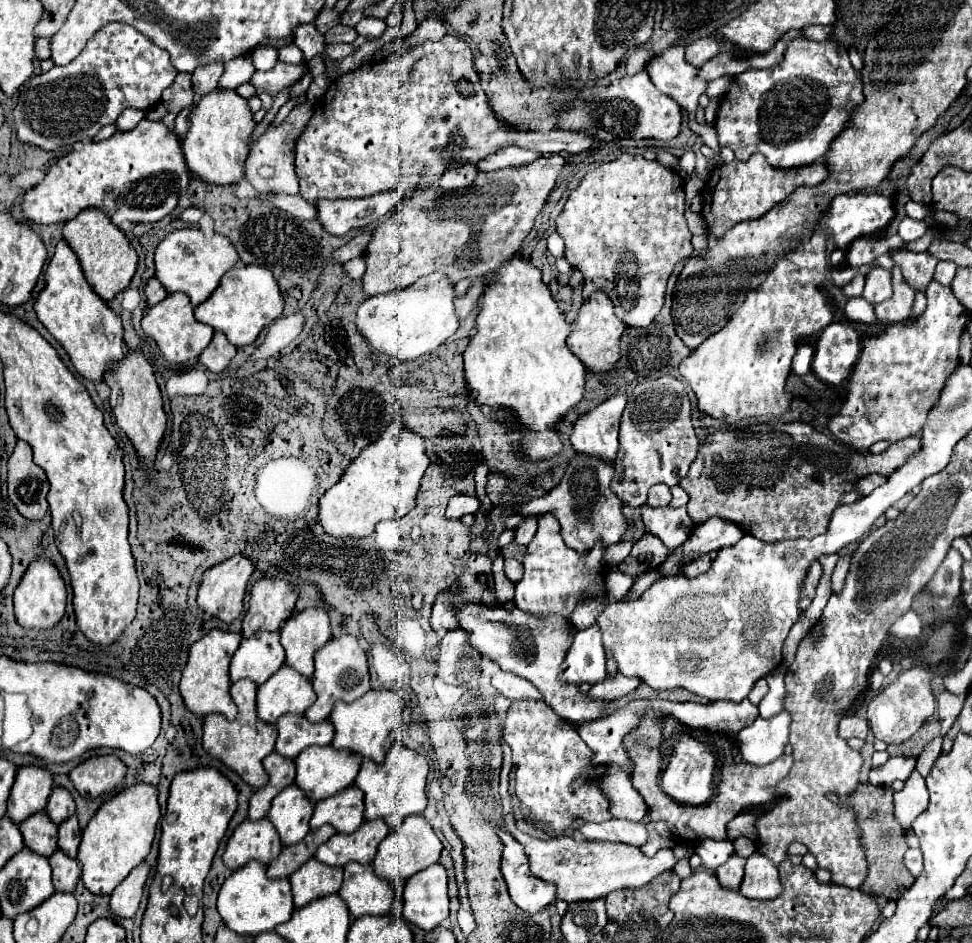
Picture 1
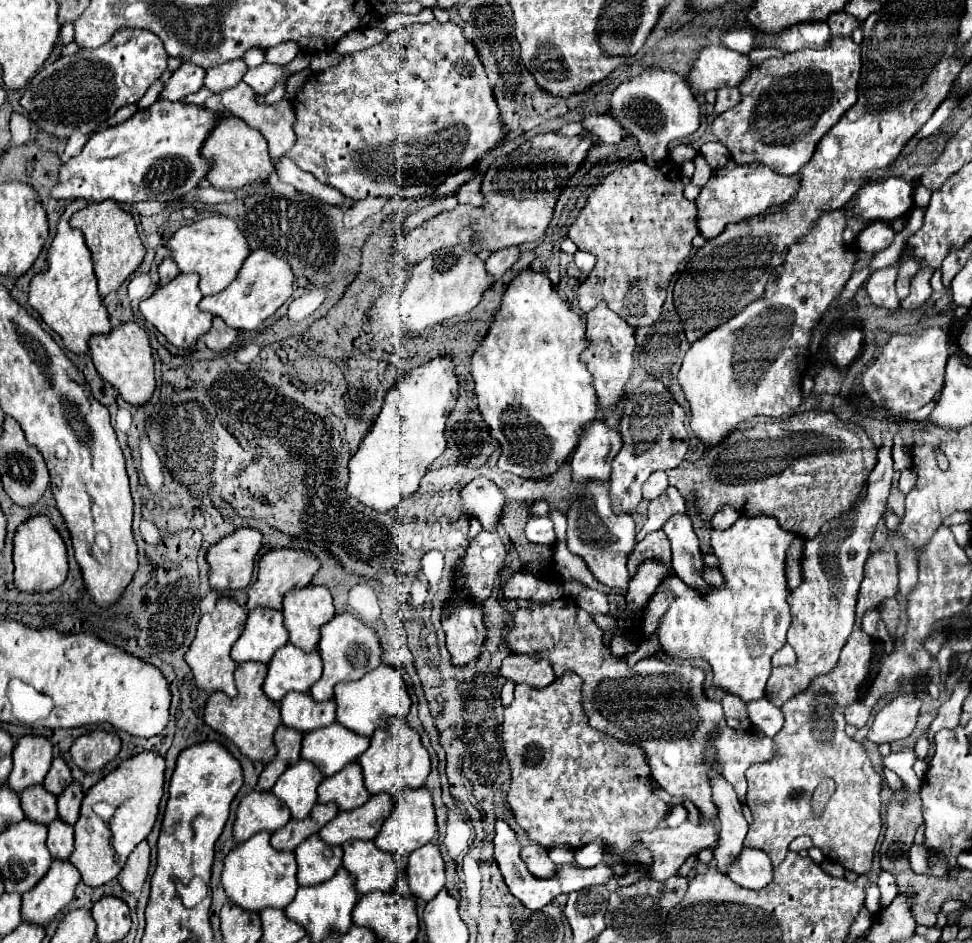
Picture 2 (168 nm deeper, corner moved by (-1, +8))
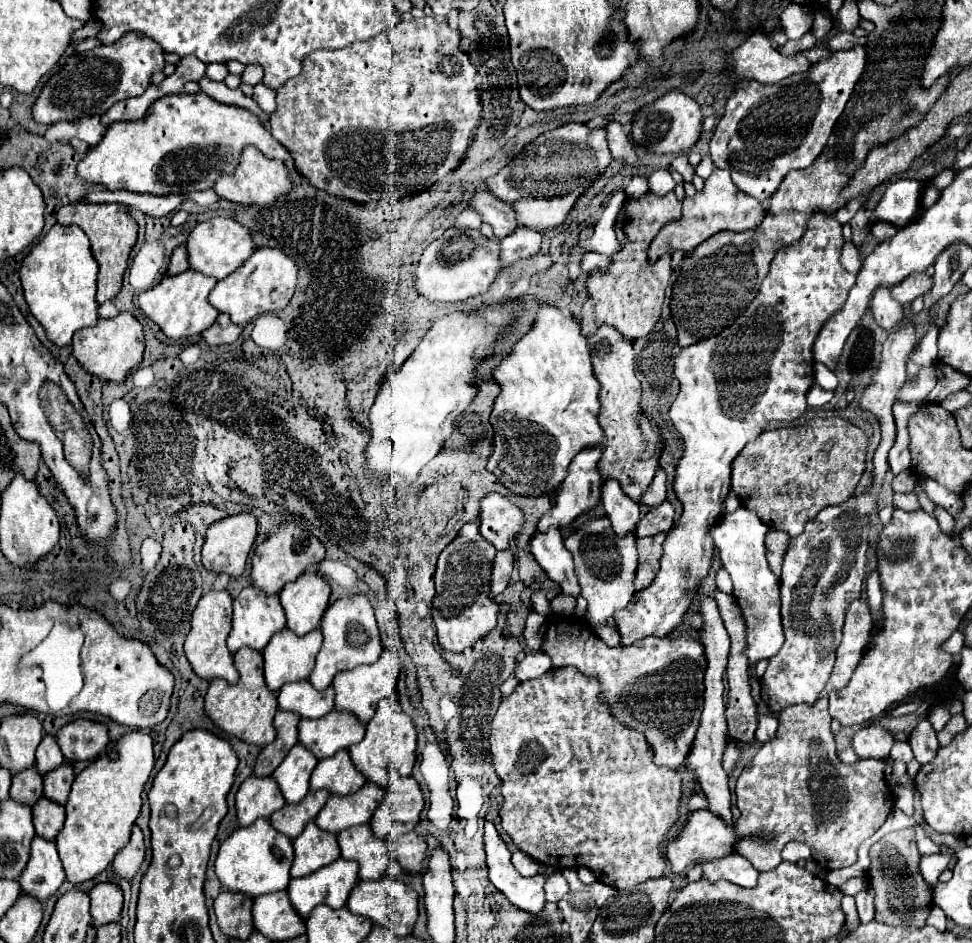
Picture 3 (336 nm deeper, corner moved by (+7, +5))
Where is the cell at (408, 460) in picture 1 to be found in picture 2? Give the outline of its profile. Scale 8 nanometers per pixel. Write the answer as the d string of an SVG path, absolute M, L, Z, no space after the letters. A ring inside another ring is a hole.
M436 357L404 373L384 395L384 405L374 427L350 459L348 495L376 511L390 511L410 497L420 487L420 479L428 467L446 449L446 421L454 411L456 399L458 377L450 357ZM356 489L364 489L364 495L354 493Z

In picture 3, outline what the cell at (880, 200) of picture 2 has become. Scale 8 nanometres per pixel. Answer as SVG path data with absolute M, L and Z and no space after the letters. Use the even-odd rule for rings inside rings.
M896 180L888 184L880 202L874 206L872 214L876 220L888 222L896 228L912 222L920 214L920 190L924 186L916 180Z

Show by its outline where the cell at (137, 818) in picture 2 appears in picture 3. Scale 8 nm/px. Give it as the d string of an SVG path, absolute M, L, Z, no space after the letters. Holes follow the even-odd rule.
M130 732L118 740L116 750L118 750L116 760L110 760L106 754L102 754L96 762L92 762L86 770L82 770L76 776L70 798L66 802L66 822L64 830L60 832L60 838L56 838L56 848L64 864L66 880L72 884L82 884L86 880L92 880L112 864L114 856L128 844L132 828L142 808L142 790L150 778L150 772L154 770L152 738L142 732Z

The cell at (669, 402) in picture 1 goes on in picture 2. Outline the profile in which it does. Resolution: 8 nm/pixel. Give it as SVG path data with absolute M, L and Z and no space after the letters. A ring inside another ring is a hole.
M646 379L640 389L628 397L624 417L620 421L624 445L612 463L610 477L610 499L614 511L632 513L642 501L642 483L648 479L648 475L658 469L674 469L684 461L688 451L688 431L684 419L684 409L658 379Z

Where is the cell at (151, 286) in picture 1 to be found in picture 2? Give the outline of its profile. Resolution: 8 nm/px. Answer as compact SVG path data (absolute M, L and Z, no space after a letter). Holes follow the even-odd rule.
M166 257L160 263L158 273L160 273L160 285L166 285L166 283L170 283L180 273L180 269L178 269L178 265L176 265L176 261L172 257Z

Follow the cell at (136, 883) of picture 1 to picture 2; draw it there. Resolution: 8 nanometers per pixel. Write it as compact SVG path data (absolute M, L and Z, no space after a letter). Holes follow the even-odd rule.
M144 841L144 843L136 845L132 855L128 857L128 863L124 865L124 871L120 871L120 875L118 875L122 889L126 893L138 895L142 889L142 883L148 875L148 867L150 867L150 847L148 847L148 841Z

